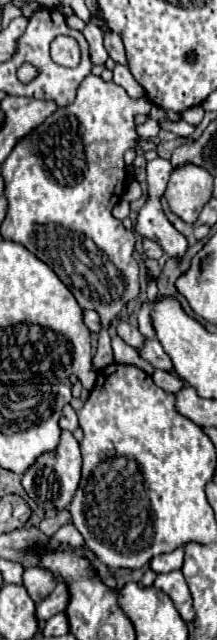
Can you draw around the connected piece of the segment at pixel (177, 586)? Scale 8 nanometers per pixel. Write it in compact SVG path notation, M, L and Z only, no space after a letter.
M172 570L168 574L158 574L158 578L154 580L154 586L160 588L162 592L166 592L172 598L172 602L174 602L174 606L180 612L184 622L190 622L194 618L192 596L190 596L188 584L182 576L182 570Z

